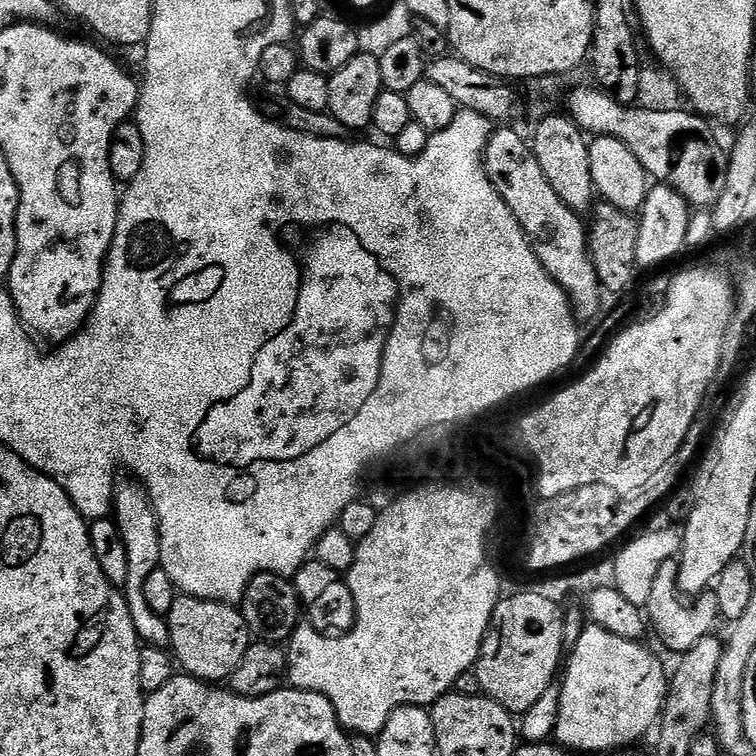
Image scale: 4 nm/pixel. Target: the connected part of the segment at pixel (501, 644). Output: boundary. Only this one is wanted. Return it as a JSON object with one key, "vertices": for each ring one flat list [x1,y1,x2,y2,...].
{"vertices":[[518,590,513,597,501,599,496,605,490,626,484,635,480,653,476,659,474,669,480,690,489,700,498,702,507,712,513,714,526,713,543,692,550,690,552,684,557,683,558,673,562,668,562,661,566,656,566,645,562,626,565,613,561,605,542,598,531,590]]}

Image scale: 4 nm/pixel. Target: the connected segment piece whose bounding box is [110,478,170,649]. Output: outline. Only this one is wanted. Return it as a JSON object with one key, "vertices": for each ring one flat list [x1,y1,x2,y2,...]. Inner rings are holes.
{"vertices":[[132,478,124,479,112,489,110,513,122,534,122,542,126,542,126,586,122,589,124,600,128,603,130,619,134,622,134,630,141,645,167,649,170,645,167,619,154,614,154,610,150,610,150,605,146,602,146,578,150,578,150,574,154,574,154,570,160,567,160,523,143,484]]}

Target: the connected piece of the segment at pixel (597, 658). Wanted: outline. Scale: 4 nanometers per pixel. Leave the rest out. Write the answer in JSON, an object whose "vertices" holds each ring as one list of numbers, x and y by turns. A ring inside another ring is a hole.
{"vertices":[[597,626,585,627,576,644,571,645,562,668,560,705,554,740,559,747,572,752,616,752,636,744,648,731,657,727,664,701,668,699,669,673,664,664,652,656,639,640,627,641]]}

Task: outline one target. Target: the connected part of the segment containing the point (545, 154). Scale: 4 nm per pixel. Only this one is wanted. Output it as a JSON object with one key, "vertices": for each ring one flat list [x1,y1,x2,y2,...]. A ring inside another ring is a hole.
{"vertices":[[549,114,535,125,536,133,530,136,532,153,538,158,538,166,542,166,542,174,546,174,546,182,554,186,554,194,562,198,562,202,571,212,584,214,594,204,594,189,590,174,589,137,579,128,572,117,567,114,555,116]]}

